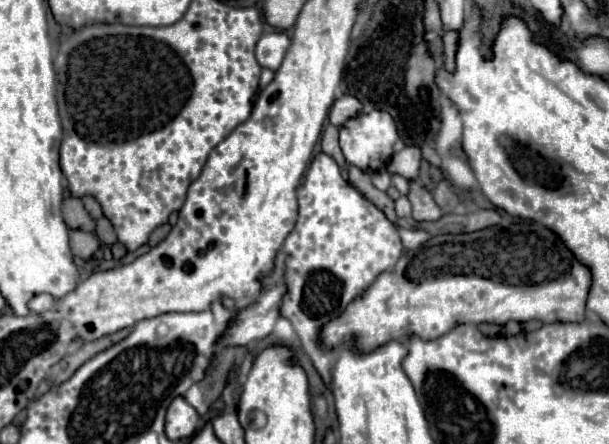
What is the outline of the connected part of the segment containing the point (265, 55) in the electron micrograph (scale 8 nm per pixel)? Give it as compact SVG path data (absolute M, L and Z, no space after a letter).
M272 31L272 33L264 33L258 43L256 43L256 59L260 63L260 67L268 67L272 71L276 71L282 65L282 59L286 55L290 47L290 39L284 31Z

